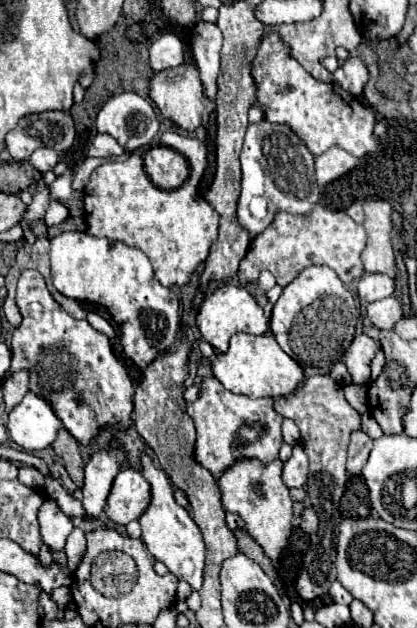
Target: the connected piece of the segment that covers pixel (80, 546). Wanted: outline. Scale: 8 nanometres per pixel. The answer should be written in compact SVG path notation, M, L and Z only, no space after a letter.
M75 528L69 534L67 544L65 544L65 552L67 552L67 566L73 572L77 568L77 564L81 562L81 556L85 552L85 534L83 534L83 530Z

